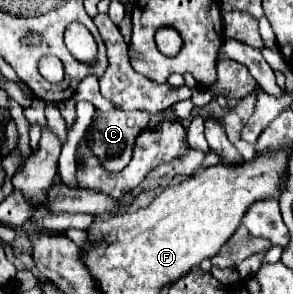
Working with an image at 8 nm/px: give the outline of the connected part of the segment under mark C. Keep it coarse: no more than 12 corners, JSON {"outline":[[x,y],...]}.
{"outline":[[96,111],[90,149],[122,171],[146,111]]}

